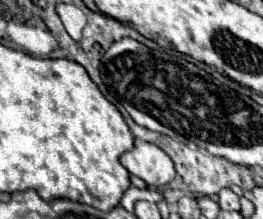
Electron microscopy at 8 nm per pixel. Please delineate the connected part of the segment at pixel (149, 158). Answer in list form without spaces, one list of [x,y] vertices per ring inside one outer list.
[[[137,141],[131,151],[125,151],[119,157],[119,161],[131,175],[141,177],[147,185],[157,189],[171,183],[175,177],[173,161],[163,149],[159,149],[153,143]]]

